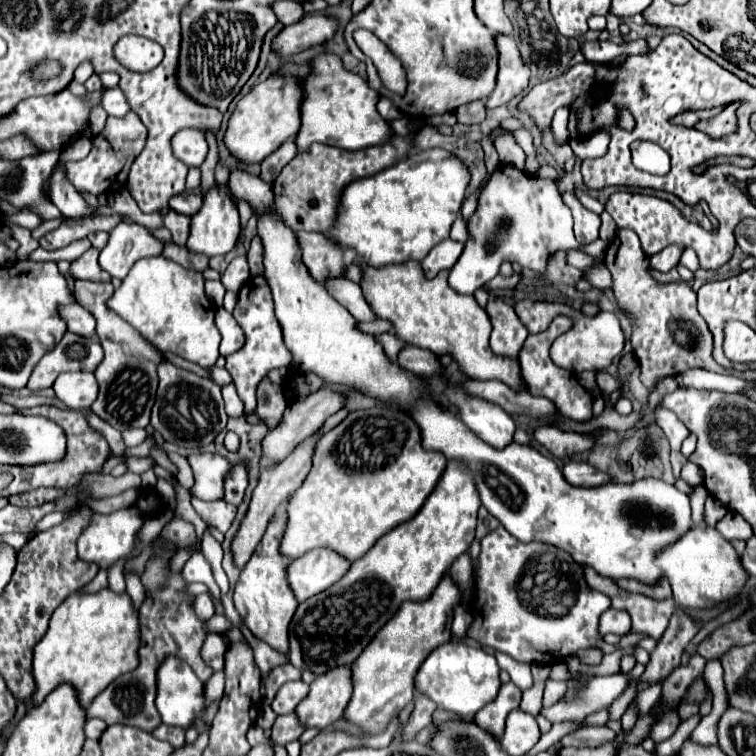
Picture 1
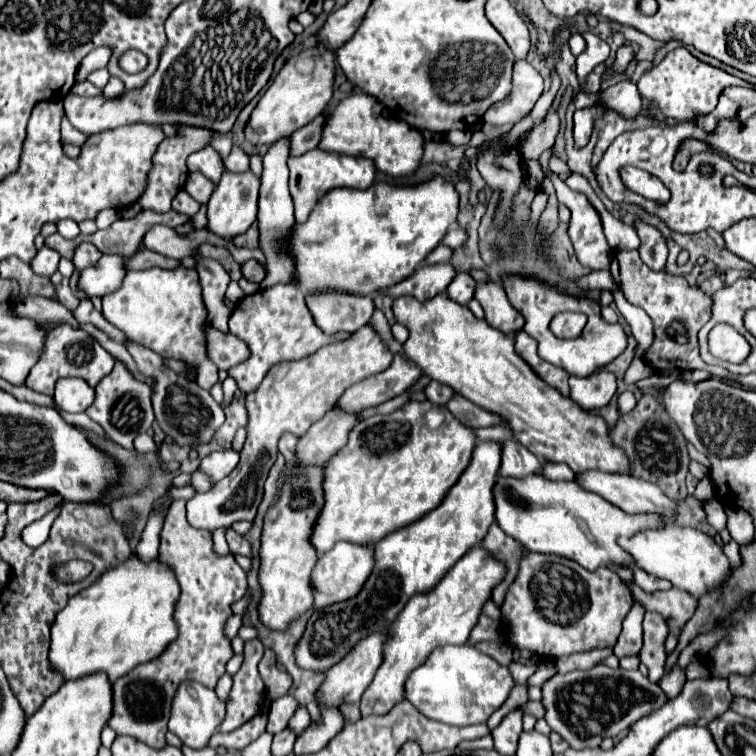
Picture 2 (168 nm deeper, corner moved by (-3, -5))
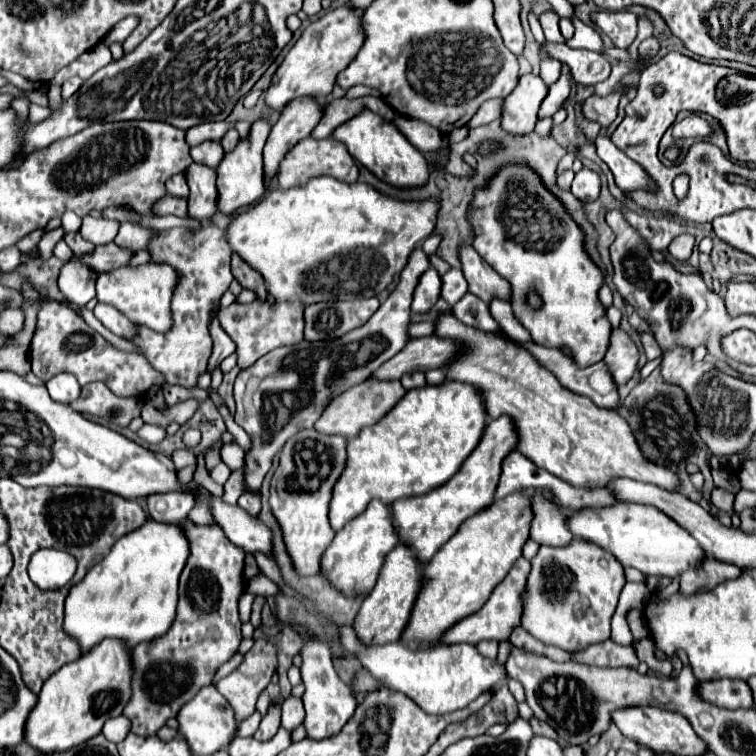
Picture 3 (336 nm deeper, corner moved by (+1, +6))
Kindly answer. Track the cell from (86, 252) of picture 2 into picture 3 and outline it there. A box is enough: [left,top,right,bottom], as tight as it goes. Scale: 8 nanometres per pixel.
[63,233,95,255]

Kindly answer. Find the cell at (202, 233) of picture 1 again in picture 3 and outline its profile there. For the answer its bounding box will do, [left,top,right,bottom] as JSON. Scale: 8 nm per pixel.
[217,119,271,215]

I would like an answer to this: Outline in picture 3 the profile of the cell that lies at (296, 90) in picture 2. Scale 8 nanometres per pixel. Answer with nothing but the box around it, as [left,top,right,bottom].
[265,5,365,111]

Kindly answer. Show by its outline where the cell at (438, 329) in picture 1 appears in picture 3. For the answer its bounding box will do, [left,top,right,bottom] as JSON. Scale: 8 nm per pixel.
[435,313,679,491]

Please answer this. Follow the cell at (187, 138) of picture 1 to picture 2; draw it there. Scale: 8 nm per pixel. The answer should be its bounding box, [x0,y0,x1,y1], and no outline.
[187,146,223,184]

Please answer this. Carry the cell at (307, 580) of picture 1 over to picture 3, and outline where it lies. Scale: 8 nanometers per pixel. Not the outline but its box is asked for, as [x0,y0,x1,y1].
[321,499,399,597]

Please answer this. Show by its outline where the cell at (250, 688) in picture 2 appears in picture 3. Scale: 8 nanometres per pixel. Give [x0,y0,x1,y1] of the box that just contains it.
[217,639,277,721]

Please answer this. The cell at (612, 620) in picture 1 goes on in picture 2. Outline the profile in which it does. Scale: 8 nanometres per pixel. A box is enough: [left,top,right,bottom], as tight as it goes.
[639,612,669,682]

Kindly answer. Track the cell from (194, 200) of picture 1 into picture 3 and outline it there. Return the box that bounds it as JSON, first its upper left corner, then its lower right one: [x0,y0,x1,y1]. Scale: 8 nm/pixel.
[167,173,189,197]

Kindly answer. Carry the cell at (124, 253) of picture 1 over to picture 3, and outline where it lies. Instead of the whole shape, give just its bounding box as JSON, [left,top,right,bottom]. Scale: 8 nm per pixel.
[59,261,95,305]

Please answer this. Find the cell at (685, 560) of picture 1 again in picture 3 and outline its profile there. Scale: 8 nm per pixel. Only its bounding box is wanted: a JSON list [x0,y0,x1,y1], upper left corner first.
[567,503,705,577]

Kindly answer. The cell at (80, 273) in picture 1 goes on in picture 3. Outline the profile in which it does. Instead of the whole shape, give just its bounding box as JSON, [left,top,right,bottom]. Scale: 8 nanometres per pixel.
[155,195,187,217]

